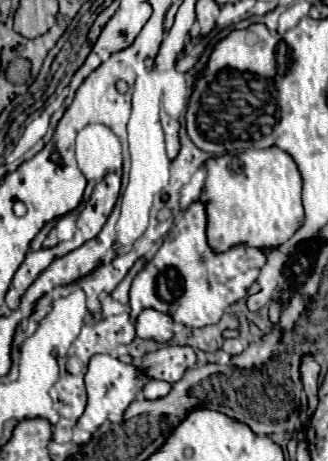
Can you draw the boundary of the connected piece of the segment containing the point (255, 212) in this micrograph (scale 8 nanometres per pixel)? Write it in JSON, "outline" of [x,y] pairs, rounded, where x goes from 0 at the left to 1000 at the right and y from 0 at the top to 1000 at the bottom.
{"outline":[[[851,319],[643,341],[619,362],[631,384],[613,432],[631,445],[631,523],[655,549],[735,527],[777,540],[832,540],[881,523],[924,488],[918,375]]]}

